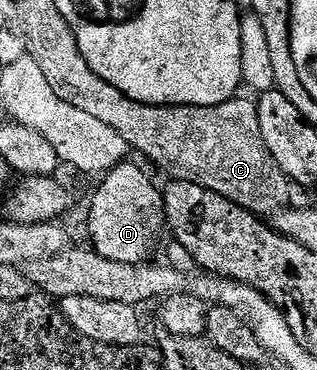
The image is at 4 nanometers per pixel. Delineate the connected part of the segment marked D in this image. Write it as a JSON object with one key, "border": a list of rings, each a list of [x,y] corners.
{"border":[[[127,160],[119,166],[111,166],[107,169],[94,199],[90,202],[90,242],[89,245],[104,260],[116,260],[116,264],[140,264],[150,262],[153,259],[154,249],[162,238],[162,230],[167,229],[166,199],[163,191],[154,187],[154,182],[138,166],[133,166],[133,161]]]}

